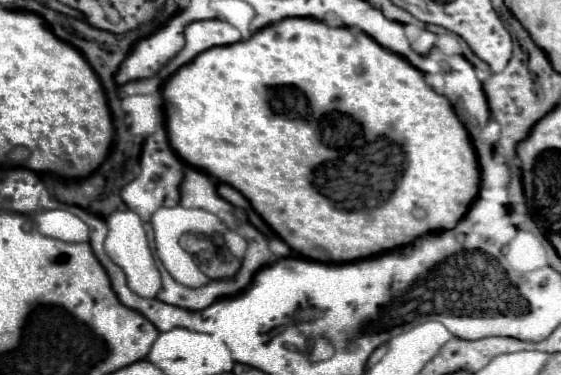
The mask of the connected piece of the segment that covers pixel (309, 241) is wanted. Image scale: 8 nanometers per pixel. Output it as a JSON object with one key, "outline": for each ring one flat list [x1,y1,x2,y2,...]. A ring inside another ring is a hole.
{"outline":[[315,18,279,20,255,32,249,40,209,48,193,58,189,64,181,66,163,84,163,106,167,136,175,154,187,164,239,190,251,202,255,212,261,214,261,218,281,236,281,240,289,248,299,250,299,254,319,262,361,260,381,252,389,252,393,248,403,248,423,234,449,230,465,216,469,204,475,200,479,190,477,156,467,136,467,130,463,128,463,124,459,124,449,100,425,84,423,72,411,66,403,56,377,44,359,28,331,28],[339,180,345,182,345,186,341,186,343,190,339,190,339,186,331,186]]}

